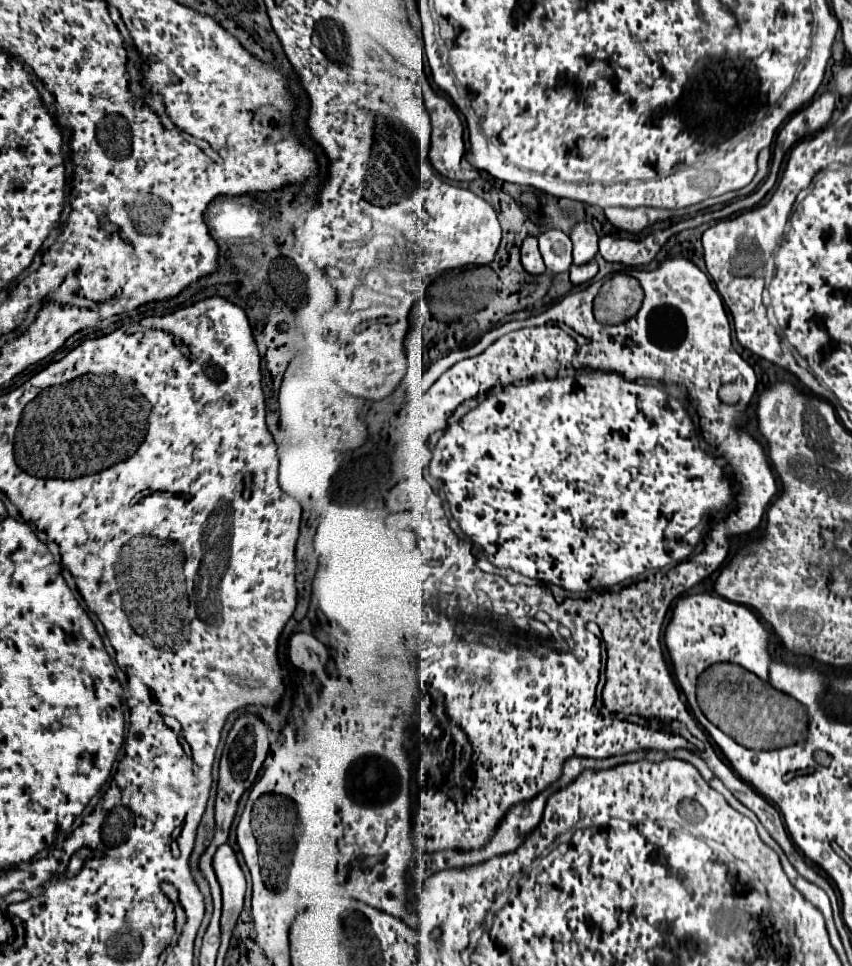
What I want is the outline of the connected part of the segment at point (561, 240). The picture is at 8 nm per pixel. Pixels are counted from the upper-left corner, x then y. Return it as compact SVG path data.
M557 229L539 235L539 251L543 255L545 267L551 273L565 273L573 259L571 259L571 239Z

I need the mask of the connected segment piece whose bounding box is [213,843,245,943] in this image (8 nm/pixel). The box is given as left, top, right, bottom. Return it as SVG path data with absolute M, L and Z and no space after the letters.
M223 843L217 847L213 855L213 871L221 885L223 895L223 913L221 913L221 939L231 939L231 931L239 913L243 911L245 897L245 875L237 863L233 849Z

